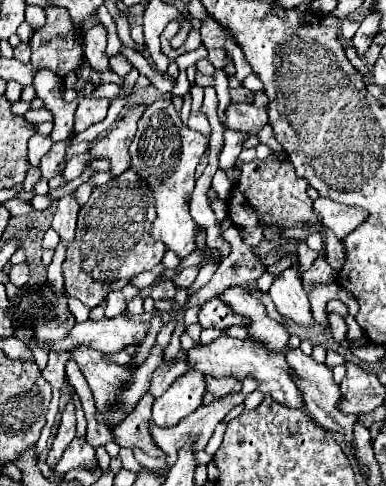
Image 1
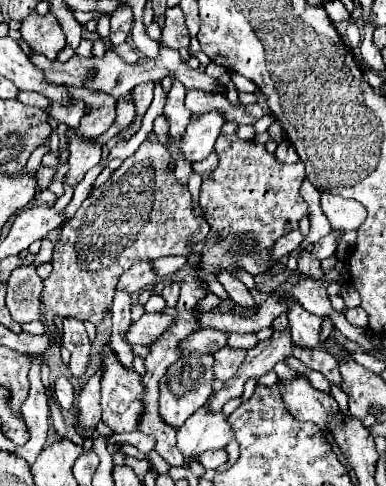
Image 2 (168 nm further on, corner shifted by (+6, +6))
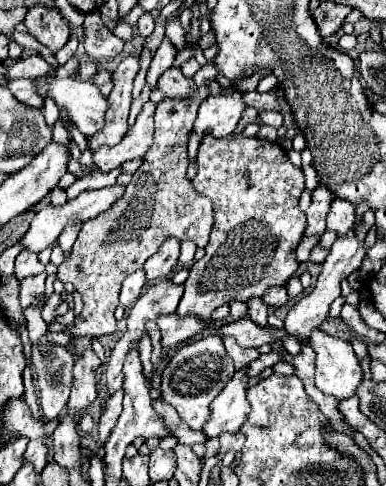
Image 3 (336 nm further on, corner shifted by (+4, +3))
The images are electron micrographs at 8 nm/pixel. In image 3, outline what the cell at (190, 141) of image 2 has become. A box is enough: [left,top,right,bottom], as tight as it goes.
[195,88,247,138]

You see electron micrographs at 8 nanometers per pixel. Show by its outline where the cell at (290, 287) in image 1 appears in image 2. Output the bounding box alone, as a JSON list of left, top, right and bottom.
[279,293,325,347]

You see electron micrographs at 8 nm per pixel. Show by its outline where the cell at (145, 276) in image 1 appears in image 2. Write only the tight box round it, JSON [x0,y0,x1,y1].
[151,257,187,281]

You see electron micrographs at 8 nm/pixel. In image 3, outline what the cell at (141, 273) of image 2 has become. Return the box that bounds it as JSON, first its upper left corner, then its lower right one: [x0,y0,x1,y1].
[145,238,179,280]

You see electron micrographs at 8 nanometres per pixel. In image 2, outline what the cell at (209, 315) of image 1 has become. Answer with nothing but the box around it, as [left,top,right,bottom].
[291,345,341,385]

